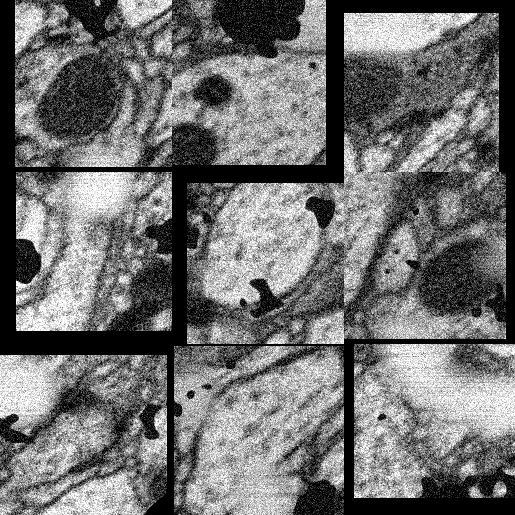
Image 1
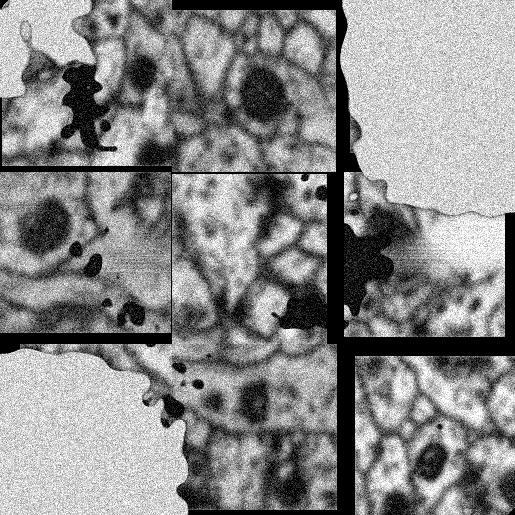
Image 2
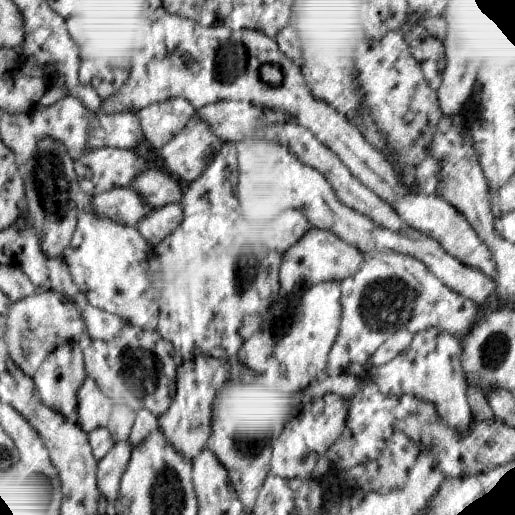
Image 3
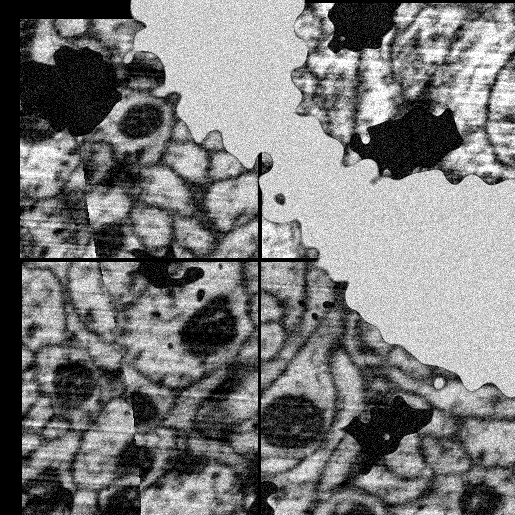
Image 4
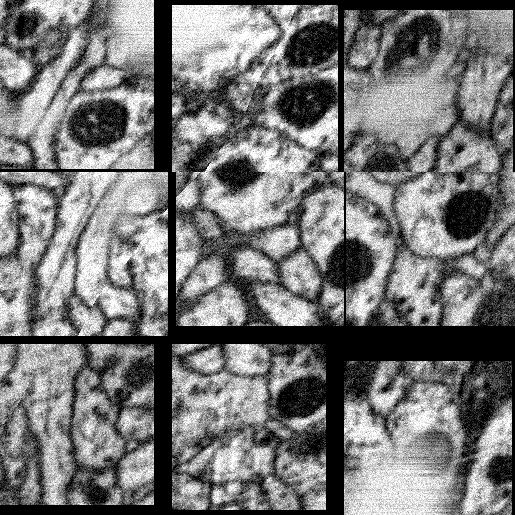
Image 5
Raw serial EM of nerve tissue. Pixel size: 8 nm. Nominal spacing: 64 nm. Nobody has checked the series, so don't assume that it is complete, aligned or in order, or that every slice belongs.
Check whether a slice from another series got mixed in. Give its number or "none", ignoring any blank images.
1

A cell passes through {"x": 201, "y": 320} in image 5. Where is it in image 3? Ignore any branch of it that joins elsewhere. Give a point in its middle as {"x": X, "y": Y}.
{"x": 188, "y": 154}

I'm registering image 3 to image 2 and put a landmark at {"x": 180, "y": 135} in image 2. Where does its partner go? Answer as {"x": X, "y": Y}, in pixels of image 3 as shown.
{"x": 232, "y": 353}

